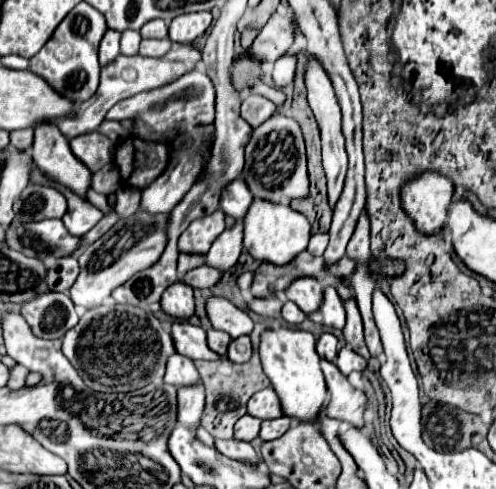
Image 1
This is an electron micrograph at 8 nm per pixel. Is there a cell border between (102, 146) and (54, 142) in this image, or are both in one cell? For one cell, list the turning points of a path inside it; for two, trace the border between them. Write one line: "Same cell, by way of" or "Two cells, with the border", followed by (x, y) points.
Two cells, with the border (70, 140), (70, 146), (73, 150), (73, 155), (76, 155), (77, 159), (80, 159), (92, 171), (93, 174)

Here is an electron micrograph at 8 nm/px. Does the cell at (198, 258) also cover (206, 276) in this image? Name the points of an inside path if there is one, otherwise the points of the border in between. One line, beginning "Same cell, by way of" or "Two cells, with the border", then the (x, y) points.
Two cells, with the border (179, 277), (185, 275), (187, 271), (190, 271), (191, 269), (200, 267), (201, 265), (205, 264)

